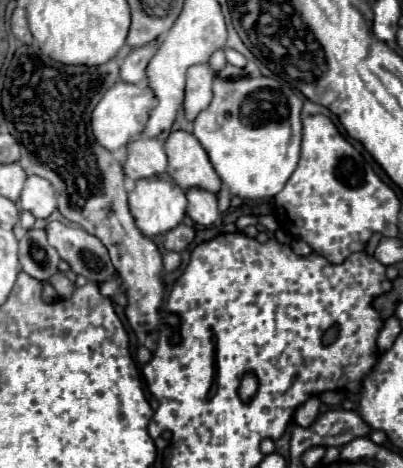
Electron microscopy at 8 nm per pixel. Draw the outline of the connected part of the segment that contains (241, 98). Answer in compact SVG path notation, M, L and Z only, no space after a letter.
M274 78L214 80L214 98L194 120L194 136L206 150L222 184L240 198L260 200L276 196L300 158L302 100L288 84Z

